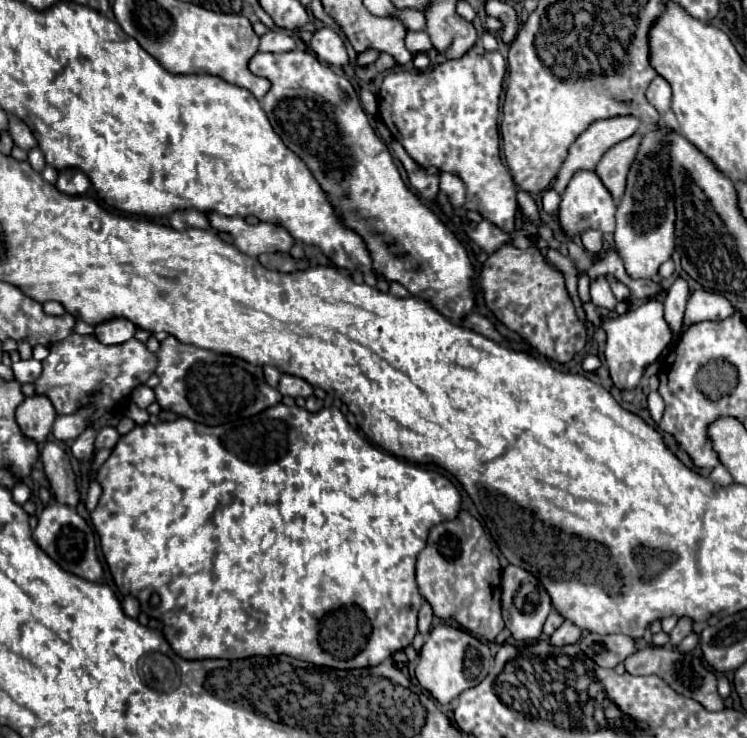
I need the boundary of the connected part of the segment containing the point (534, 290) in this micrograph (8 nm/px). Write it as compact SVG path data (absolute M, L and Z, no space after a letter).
M513 244L493 252L479 274L479 284L491 312L509 328L521 334L533 348L559 362L569 362L585 346L585 326L575 314L573 300L565 290L563 274L555 272L537 248L519 250Z

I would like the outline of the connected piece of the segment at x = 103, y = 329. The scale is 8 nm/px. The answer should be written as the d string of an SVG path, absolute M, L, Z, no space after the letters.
M125 318L107 320L95 326L95 336L101 344L123 344L135 336L135 324Z

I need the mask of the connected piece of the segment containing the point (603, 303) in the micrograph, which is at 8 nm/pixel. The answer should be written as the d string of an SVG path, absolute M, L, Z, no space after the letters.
M599 276L597 280L591 282L591 302L595 306L607 308L607 310L613 310L615 304L617 304L617 300L615 300L611 288L609 288L609 282L603 276Z

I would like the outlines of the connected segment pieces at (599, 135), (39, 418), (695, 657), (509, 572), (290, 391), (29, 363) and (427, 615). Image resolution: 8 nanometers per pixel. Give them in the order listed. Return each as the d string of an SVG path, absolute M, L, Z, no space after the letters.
M613 116L613 118L593 122L571 144L569 156L557 174L555 190L561 194L577 170L593 170L601 160L601 156L611 146L633 136L637 128L639 128L639 118L635 116Z
M37 394L31 398L25 398L15 412L15 418L23 436L37 444L47 440L47 434L51 432L55 416L57 414L53 404L45 396L37 396Z
M649 646L645 650L637 650L633 656L629 656L625 660L625 670L633 676L659 676L661 680L665 680L675 692L679 692L685 698L691 698L695 702L699 702L703 708L707 710L723 710L723 698L717 690L717 676L715 670L701 658L699 652L689 652L683 654L677 650L677 646Z
M507 566L503 570L501 588L503 588L501 604L503 604L505 628L511 632L511 636L515 640L523 640L523 642L537 640L541 636L541 626L551 612L551 598L545 592L545 588L527 570L523 570L519 566Z
M281 374L281 380L279 380L279 386L277 390L281 394L287 394L287 396L301 396L301 398L307 398L313 394L313 386L309 382L305 382L303 378L297 378L297 376L291 376L291 374Z
M19 360L15 362L13 366L13 372L15 372L15 380L21 382L21 384L27 384L27 382L35 382L41 374L41 362L37 360Z
M423 602L421 610L419 610L419 632L421 632L421 634L429 634L429 630L431 630L431 622L433 622L431 606L429 606L427 602Z

